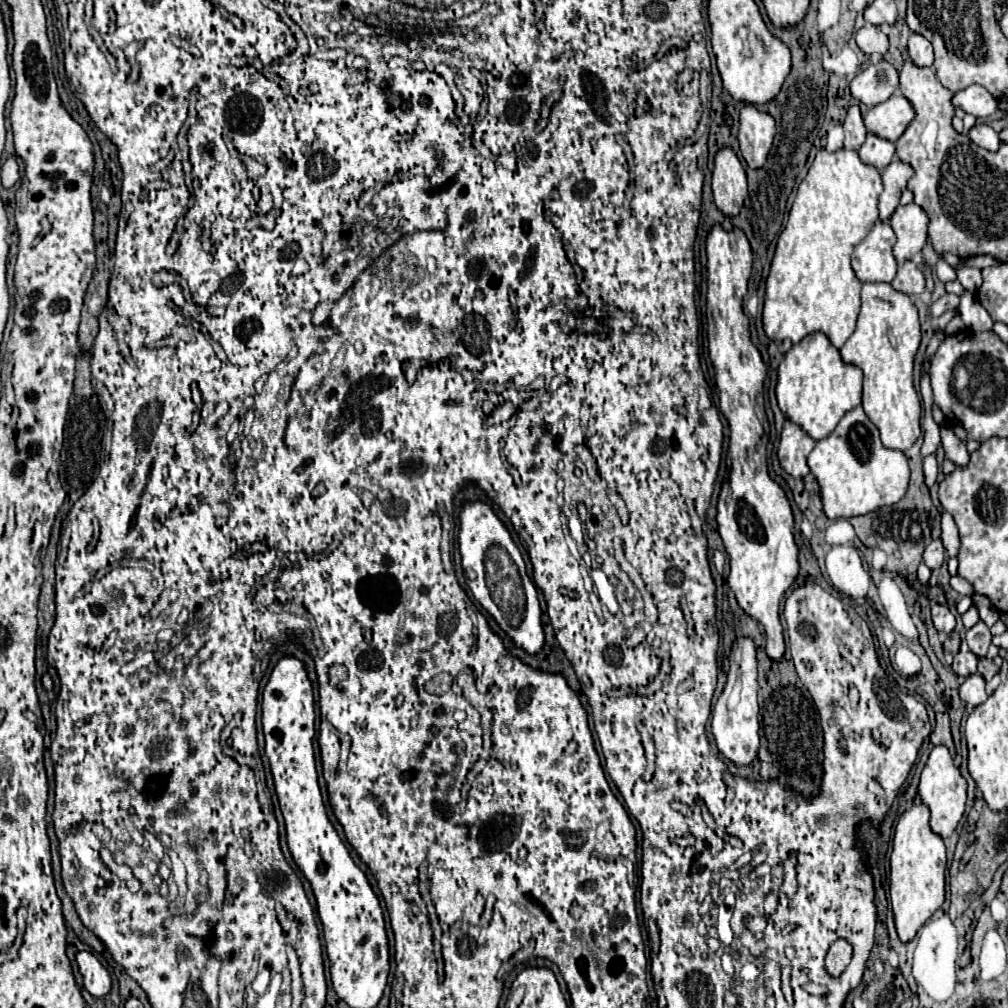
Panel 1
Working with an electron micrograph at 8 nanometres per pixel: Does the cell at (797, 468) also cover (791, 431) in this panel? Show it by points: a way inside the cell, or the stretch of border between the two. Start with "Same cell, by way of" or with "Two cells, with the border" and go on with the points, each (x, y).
Same cell, by way of (795, 465)

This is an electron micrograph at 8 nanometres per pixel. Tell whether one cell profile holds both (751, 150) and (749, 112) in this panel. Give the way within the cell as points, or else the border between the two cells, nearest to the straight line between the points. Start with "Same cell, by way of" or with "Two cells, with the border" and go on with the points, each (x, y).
Same cell, by way of (757, 129)

